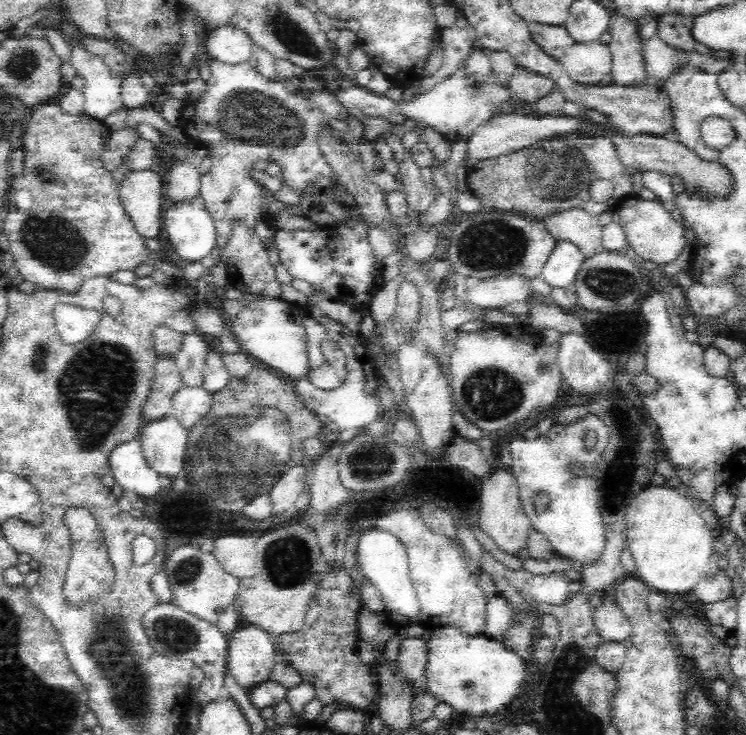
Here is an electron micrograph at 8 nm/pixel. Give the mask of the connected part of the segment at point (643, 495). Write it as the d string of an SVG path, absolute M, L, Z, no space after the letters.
M648 486L640 490L628 508L626 528L626 544L636 562L632 576L652 592L692 592L706 574L714 554L714 528L696 514L696 508L692 508L684 492L666 486Z

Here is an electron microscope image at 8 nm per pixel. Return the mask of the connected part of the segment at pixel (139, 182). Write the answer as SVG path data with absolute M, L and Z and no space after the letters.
M152 170L130 172L120 184L122 204L144 238L162 232L162 180Z

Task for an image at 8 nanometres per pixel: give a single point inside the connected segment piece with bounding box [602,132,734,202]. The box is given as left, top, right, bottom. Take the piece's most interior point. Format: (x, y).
(711, 181)

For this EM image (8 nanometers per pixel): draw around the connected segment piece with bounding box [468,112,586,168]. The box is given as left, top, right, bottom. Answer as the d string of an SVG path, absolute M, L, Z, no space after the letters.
M502 114L498 118L494 118L490 124L478 128L474 132L474 136L468 140L468 168L490 160L494 156L500 154L508 154L508 152L516 152L520 148L528 148L534 142L546 140L546 138L554 138L554 136L562 136L574 130L582 130L586 124L580 124L576 118L554 118L554 116L544 116L544 118L532 118L532 116L524 116L524 114Z

